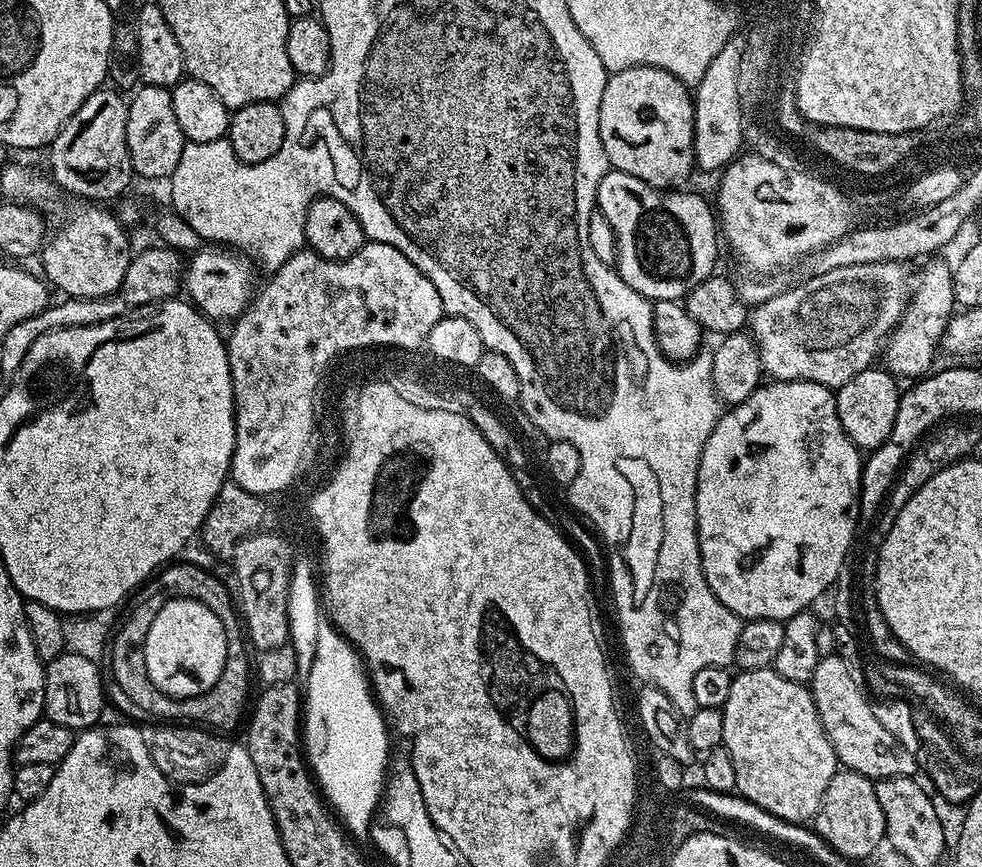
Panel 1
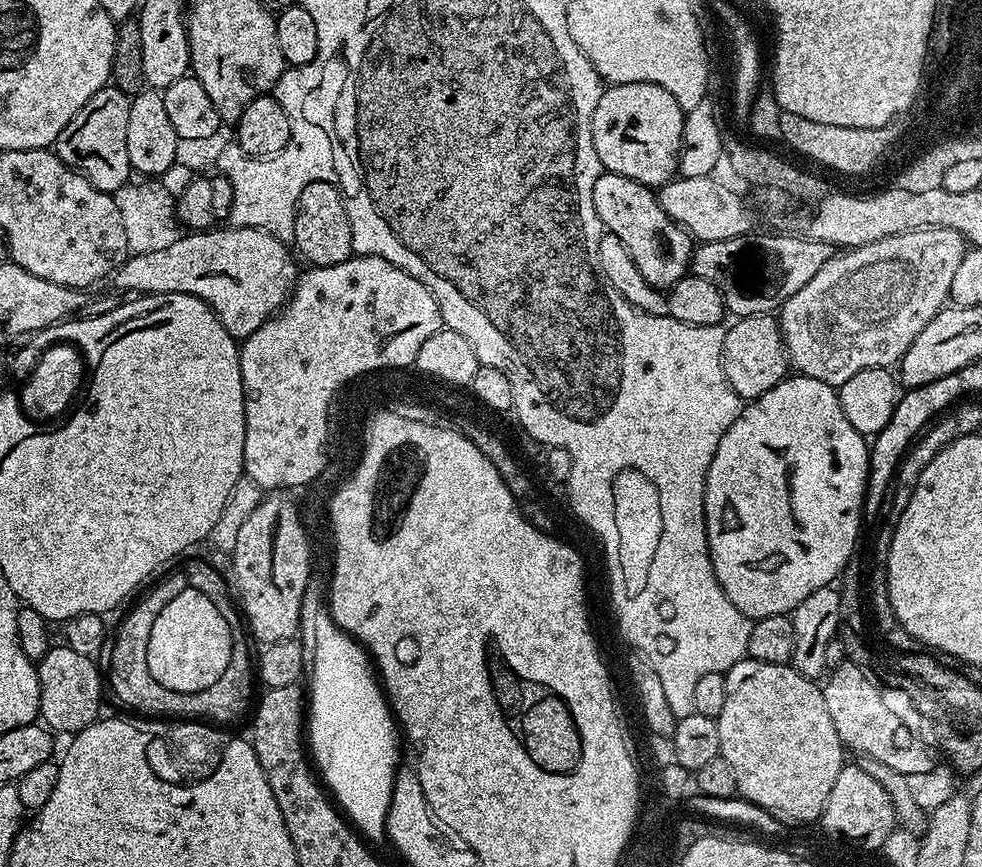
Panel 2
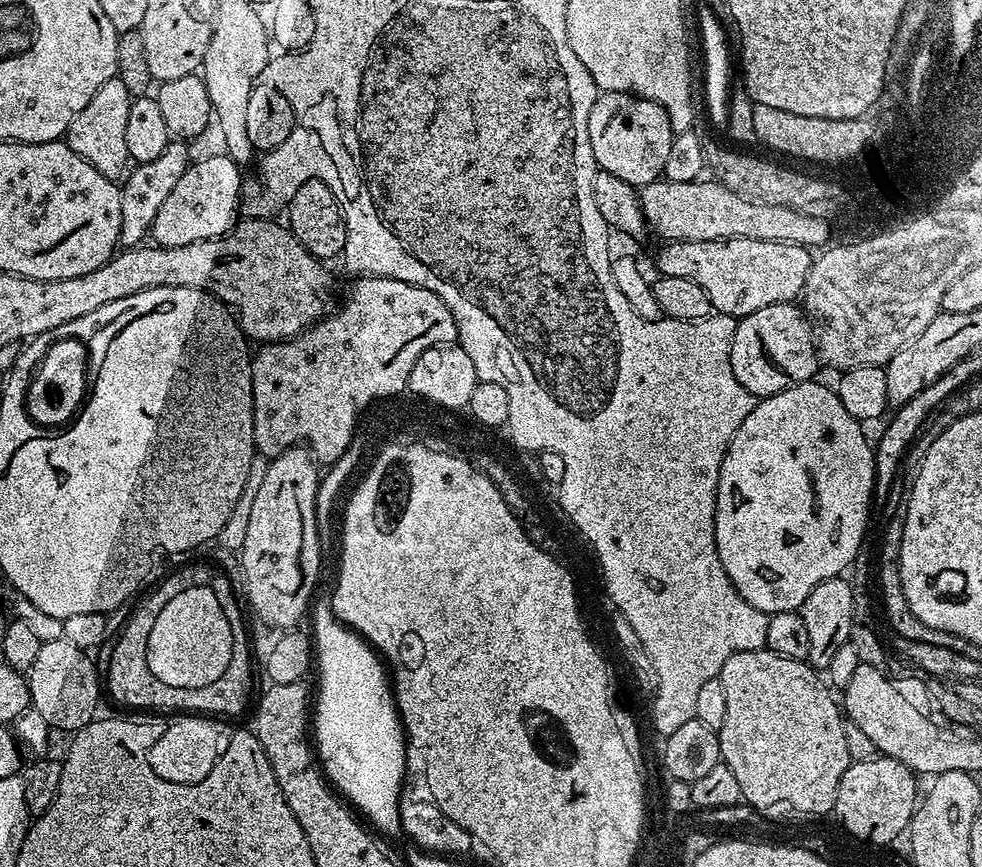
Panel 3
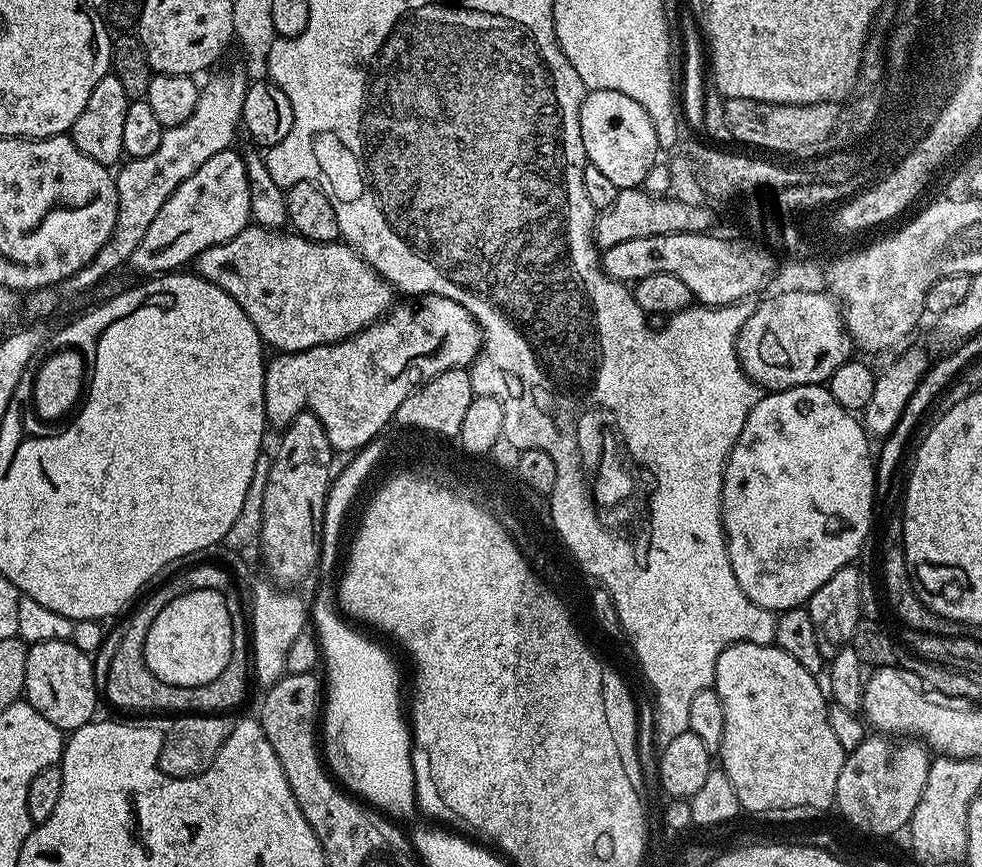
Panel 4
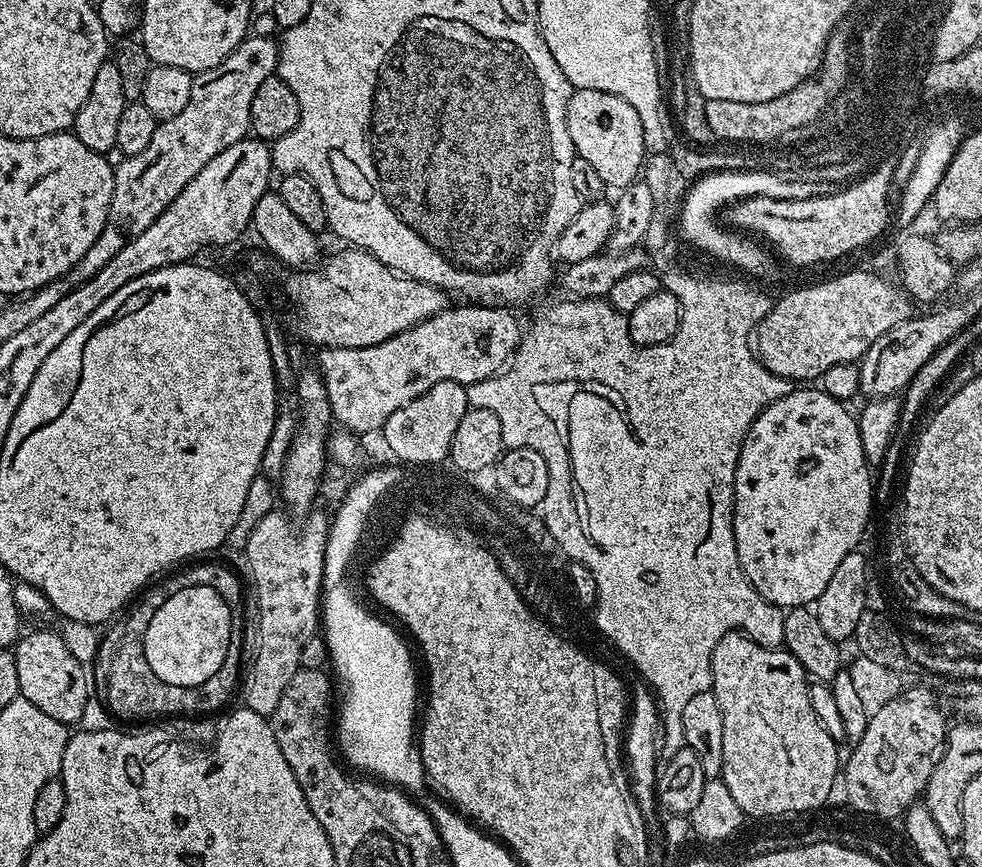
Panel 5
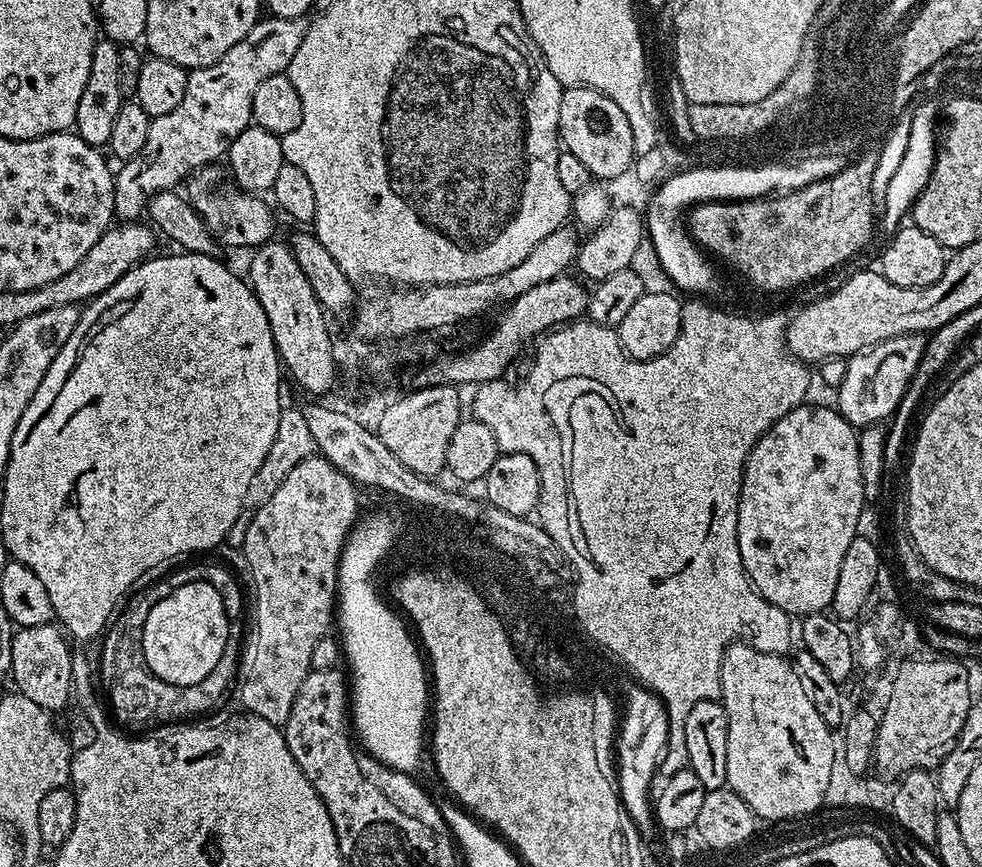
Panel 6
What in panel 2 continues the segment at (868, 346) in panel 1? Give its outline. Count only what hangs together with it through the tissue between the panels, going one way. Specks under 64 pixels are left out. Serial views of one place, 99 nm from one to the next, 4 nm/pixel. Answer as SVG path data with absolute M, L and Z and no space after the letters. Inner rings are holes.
M919 228L906 234L882 238L866 246L837 251L822 270L778 310L780 333L789 365L799 375L818 378L833 386L845 384L858 370L888 368L906 354L922 330L949 299L950 282L962 263L966 241L949 228Z

